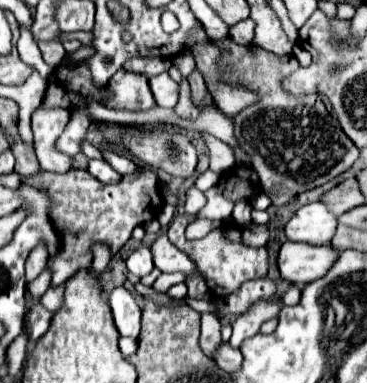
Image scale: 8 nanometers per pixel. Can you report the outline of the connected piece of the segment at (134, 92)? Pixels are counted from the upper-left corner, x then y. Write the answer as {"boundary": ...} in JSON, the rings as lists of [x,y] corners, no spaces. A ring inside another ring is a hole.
{"boundary":[[[116,71],[114,77],[108,83],[110,97],[102,99],[100,103],[108,109],[120,109],[120,111],[148,111],[152,109],[154,97],[148,87],[146,75],[130,73],[130,71]]]}

